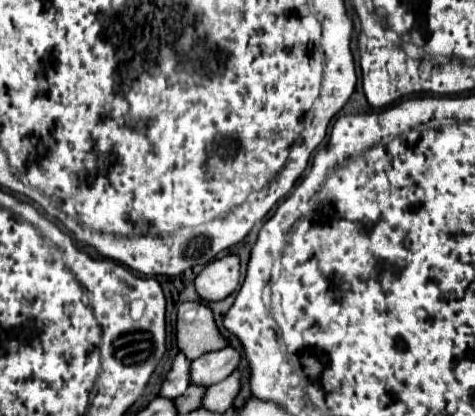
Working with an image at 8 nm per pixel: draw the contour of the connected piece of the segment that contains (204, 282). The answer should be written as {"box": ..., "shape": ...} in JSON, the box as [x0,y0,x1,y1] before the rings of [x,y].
{"box":[196,255,240,301],"shape":[[[226,255],[208,263],[196,277],[196,291],[204,301],[220,301],[240,285],[240,257]]]}

